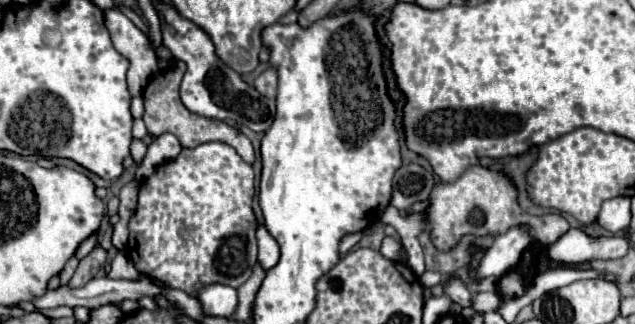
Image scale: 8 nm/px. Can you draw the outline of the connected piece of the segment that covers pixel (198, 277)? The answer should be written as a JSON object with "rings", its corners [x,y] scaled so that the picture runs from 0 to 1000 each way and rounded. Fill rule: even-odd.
{"rings":[[[324,438],[306,463],[287,457],[274,494],[252,506],[243,537],[224,562],[217,636],[202,691],[205,741],[195,778],[220,846],[243,852],[268,889],[280,889],[296,907],[309,907],[318,877],[337,870],[375,889],[394,858],[406,784],[406,679],[397,648],[397,611],[400,525],[375,481],[375,469],[369,469],[369,457],[350,438]]]}

